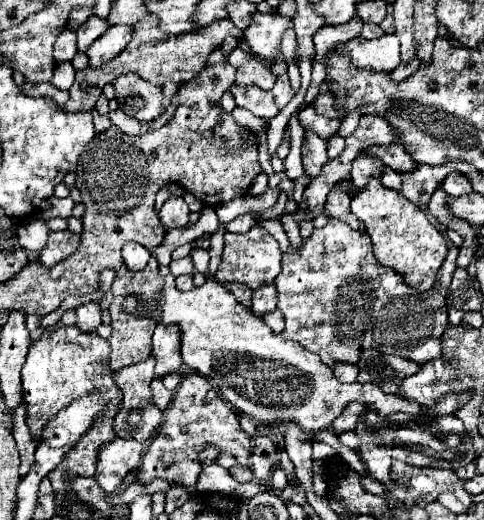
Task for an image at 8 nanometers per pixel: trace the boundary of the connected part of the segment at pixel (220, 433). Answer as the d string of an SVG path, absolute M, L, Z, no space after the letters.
M193 373L183 379L181 387L175 393L175 399L165 409L163 423L159 425L157 435L143 455L137 481L149 483L161 477L177 485L195 485L201 473L201 461L197 461L197 455L201 453L201 447L211 445L217 447L221 453L231 453L235 457L251 455L251 439L239 429L235 409L231 409L217 395L217 391L213 391L211 383L205 377Z

